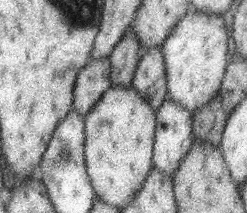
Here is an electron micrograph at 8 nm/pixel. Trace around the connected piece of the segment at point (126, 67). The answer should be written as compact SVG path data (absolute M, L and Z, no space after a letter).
M132 26L122 35L108 55L110 81L117 86L130 86L131 79L142 55L142 47L134 37Z

